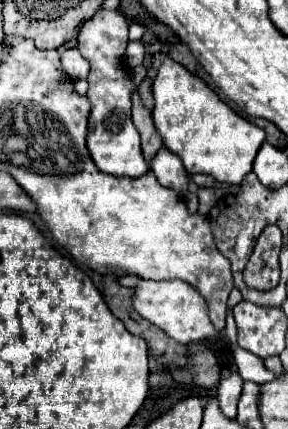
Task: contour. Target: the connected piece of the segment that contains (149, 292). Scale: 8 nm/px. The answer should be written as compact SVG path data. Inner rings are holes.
M139 281L135 285L133 295L135 311L163 329L177 343L193 343L203 339L213 339L217 335L215 327L211 327L211 319L207 315L207 305L201 295L183 281Z

